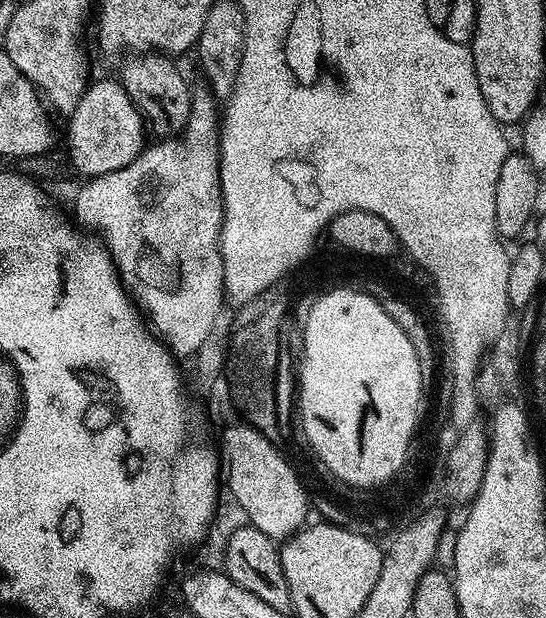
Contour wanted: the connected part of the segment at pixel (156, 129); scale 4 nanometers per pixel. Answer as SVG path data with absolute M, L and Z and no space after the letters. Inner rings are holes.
M135 54L123 68L121 83L129 98L143 115L150 135L155 138L171 138L182 132L191 113L192 89L187 89L187 80L179 73L174 59L166 54Z

